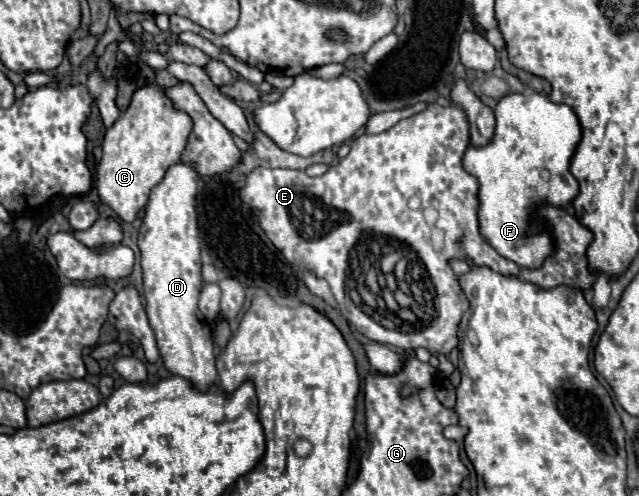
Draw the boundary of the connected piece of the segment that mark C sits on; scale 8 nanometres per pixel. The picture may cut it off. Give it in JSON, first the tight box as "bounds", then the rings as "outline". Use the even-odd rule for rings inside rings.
{"bounds":[95,86,193,222],"outline":[[[145,86],[133,94],[129,108],[105,132],[105,138],[101,144],[103,158],[101,158],[101,162],[97,166],[97,174],[95,174],[95,178],[97,178],[95,186],[97,186],[97,194],[99,194],[101,204],[109,206],[113,210],[113,216],[119,222],[133,222],[137,218],[139,210],[147,206],[151,190],[163,180],[167,168],[179,162],[181,152],[185,150],[187,138],[191,134],[191,128],[193,128],[191,118],[185,112],[175,110],[171,106],[171,100],[163,94],[163,90],[159,86]]]}

